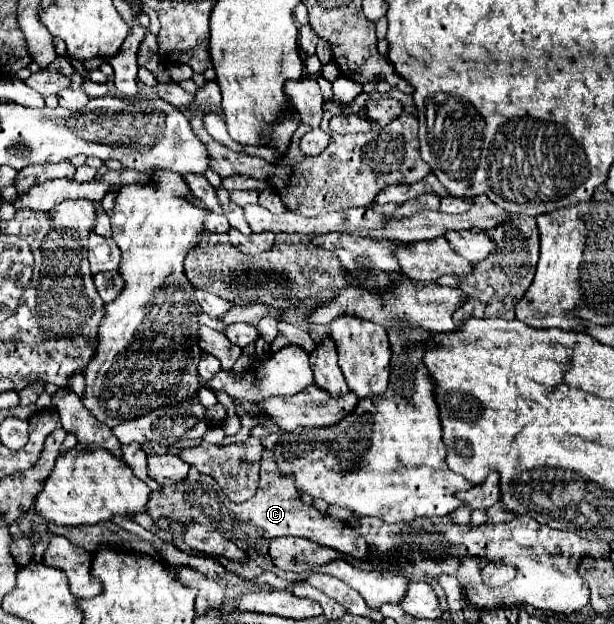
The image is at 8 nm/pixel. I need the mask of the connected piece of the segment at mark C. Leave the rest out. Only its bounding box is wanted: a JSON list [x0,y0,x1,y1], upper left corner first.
[149,449,369,565]

